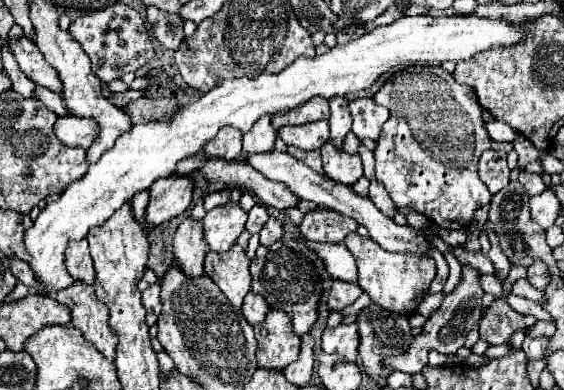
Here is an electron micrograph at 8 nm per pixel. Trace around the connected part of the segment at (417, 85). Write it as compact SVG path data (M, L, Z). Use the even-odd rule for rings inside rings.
M408 66L406 70L394 72L374 94L374 102L390 110L390 118L382 128L382 138L378 140L378 150L374 150L376 180L386 188L394 204L414 208L434 220L440 228L464 228L472 220L474 210L488 204L492 198L486 184L478 178L476 166L480 154L490 148L510 152L514 150L512 142L494 142L488 136L478 96L470 86L460 86L460 82L456 82L442 66Z

